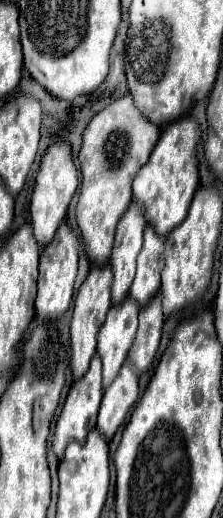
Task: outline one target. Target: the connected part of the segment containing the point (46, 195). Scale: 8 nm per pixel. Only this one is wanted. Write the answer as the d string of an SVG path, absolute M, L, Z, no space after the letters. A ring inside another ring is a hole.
M62 141L52 143L48 147L46 155L42 157L32 201L30 201L30 219L32 219L32 227L34 227L34 237L42 249L52 241L58 225L66 219L66 211L68 211L70 199L74 197L76 189L78 189L78 171L72 161L70 145L62 143Z

